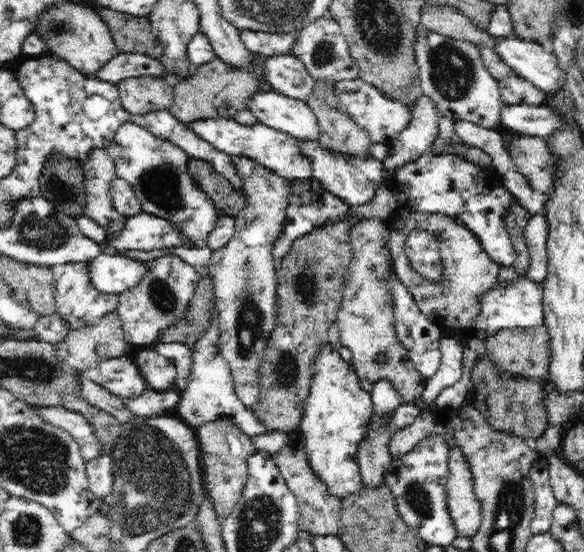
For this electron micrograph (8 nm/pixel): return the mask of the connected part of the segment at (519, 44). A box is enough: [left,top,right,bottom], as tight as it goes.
[495,36,565,95]

